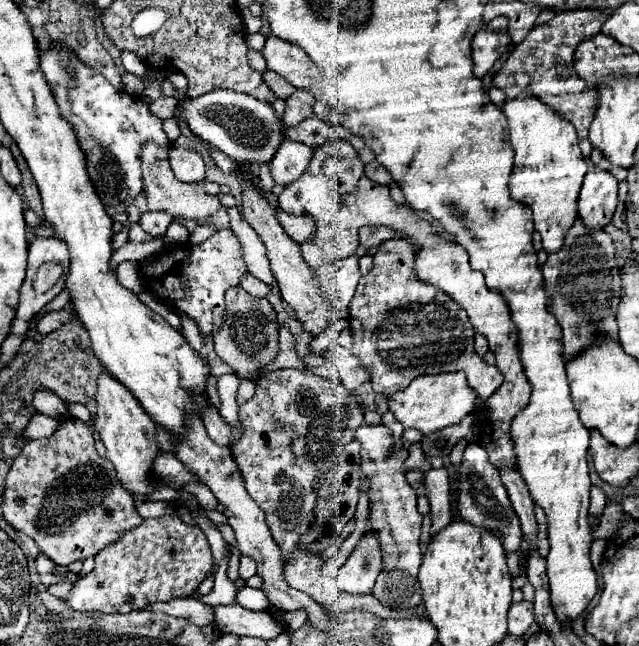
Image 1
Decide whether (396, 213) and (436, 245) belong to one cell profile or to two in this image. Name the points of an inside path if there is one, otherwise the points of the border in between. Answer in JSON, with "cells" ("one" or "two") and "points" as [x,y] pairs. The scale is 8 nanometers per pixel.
{"cells":"one","points":[[416,230]]}

